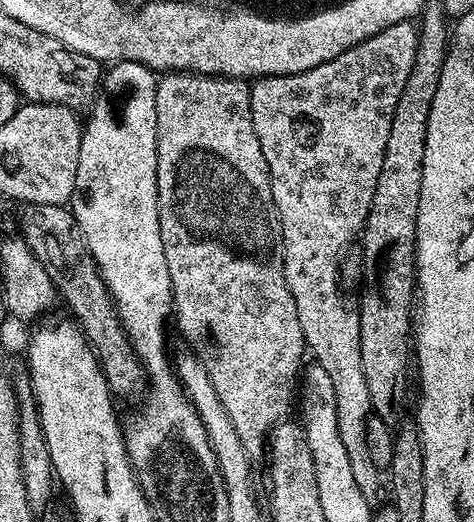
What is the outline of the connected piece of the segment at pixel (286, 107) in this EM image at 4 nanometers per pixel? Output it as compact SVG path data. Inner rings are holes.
M413 21L392 24L376 36L348 48L336 60L328 60L308 72L299 74L289 74L288 76L272 76L271 78L257 79L250 87L250 111L252 112L252 124L256 128L256 136L260 140L260 148L264 152L264 160L268 164L270 173L270 183L272 184L272 200L276 204L278 219L282 225L282 263L284 264L284 280L288 284L288 292L292 292L292 300L296 300L296 316L300 316L300 328L304 332L307 351L312 355L313 361L323 366L332 380L336 392L336 416L340 440L344 442L344 449L349 457L349 465L353 471L353 477L359 484L360 491L364 494L364 499L371 504L377 503L376 500L384 494L384 474L372 456L372 441L366 435L366 417L370 418L372 411L370 406L368 383L365 380L364 367L361 363L360 348L360 320L359 311L348 299L342 295L342 286L338 283L338 261L346 254L346 249L350 246L350 241L357 239L365 228L365 221L368 220L369 209L372 208L373 193L376 192L376 184L379 179L380 170L383 167L384 150L387 147L388 134L392 127L393 113L396 112L397 101L400 100L404 84L408 81L409 73L412 72L413 61L416 60L418 48L419 27Z

